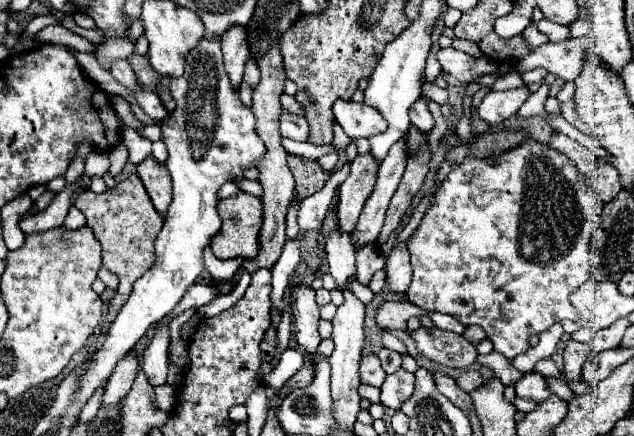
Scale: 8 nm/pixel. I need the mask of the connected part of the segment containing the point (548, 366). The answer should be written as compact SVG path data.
M550 358L538 361L533 370L544 376L555 376L556 378L559 378L562 375L553 360Z

